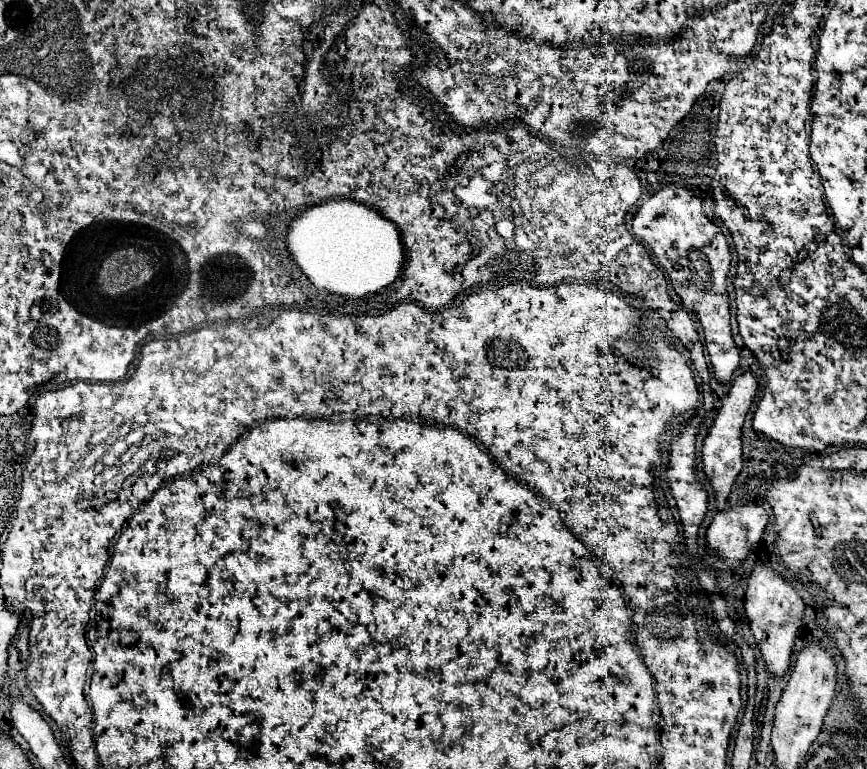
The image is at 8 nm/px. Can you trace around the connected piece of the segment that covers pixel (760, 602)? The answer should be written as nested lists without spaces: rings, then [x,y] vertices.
[[[758,562],[750,574],[748,590],[746,590],[746,616],[750,620],[752,634],[756,636],[758,648],[764,656],[766,668],[774,676],[782,676],[790,668],[790,654],[796,640],[796,634],[802,626],[802,616],[806,604],[802,596],[794,590],[794,586],[780,576],[768,562]]]

